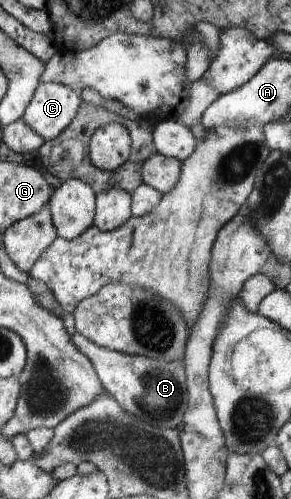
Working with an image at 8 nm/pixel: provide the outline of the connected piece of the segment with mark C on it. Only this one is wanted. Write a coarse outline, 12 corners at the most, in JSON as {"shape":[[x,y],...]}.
{"shape":[[40,82],[23,122],[53,140],[82,101],[69,86]]}

